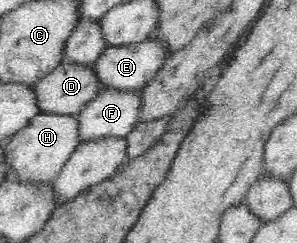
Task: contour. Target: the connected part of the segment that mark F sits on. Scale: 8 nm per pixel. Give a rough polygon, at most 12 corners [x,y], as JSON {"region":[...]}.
{"region":[[100,90],[76,114],[77,142],[125,137],[137,91]]}

